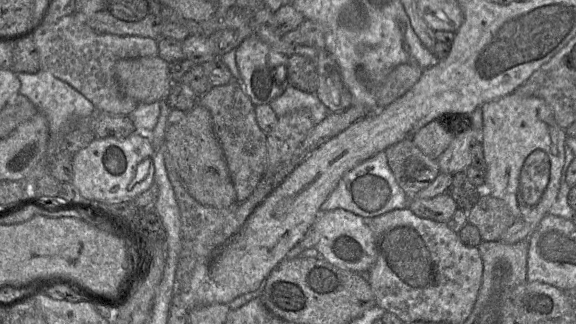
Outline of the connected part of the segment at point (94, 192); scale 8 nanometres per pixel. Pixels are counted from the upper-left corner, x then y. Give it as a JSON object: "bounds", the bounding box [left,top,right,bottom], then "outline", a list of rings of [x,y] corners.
{"bounds":[71,133,154,203],"outline":[[[133,133],[125,139],[95,138],[87,147],[72,156],[71,185],[88,201],[121,203],[134,200],[154,183],[154,147],[150,134]]]}

